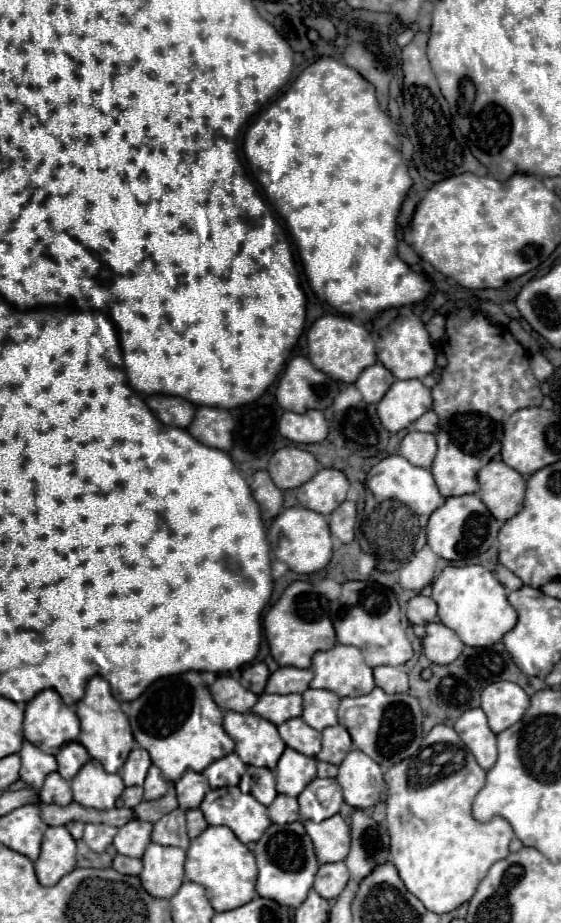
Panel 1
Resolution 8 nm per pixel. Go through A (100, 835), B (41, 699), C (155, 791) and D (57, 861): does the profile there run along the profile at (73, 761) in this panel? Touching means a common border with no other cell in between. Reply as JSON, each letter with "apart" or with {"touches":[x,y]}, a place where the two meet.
{"A":"apart","B":{"touches":[64,744]},"C":"apart","D":"apart"}

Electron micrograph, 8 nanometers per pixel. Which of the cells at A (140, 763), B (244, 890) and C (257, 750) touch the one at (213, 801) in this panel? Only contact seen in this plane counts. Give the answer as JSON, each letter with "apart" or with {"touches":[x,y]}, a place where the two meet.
{"A":"apart","B":{"touches":[231,830]},"C":"apart"}

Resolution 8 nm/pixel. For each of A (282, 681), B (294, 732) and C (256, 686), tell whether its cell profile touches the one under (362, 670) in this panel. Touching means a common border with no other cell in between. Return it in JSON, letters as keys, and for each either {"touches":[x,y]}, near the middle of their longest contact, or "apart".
{"A":{"touches":[312,678]},"B":"apart","C":"apart"}

